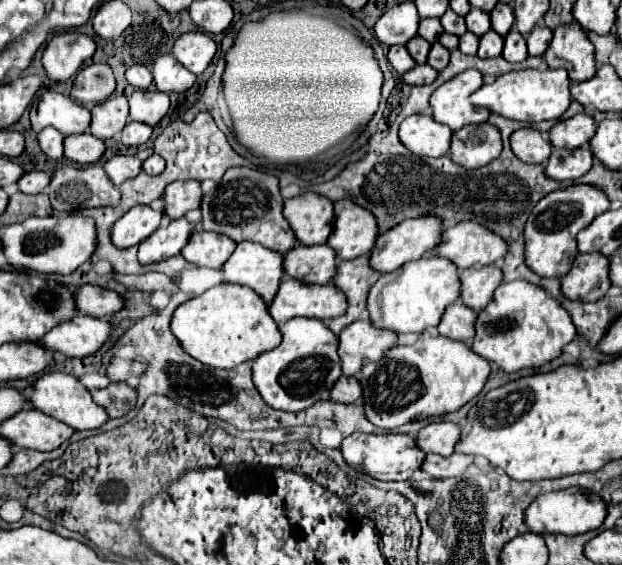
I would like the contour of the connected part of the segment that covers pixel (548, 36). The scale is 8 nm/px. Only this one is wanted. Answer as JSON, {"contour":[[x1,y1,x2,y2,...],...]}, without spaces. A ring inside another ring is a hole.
{"contour":[[536,26,536,28,530,32,530,36,526,38,528,56,542,56,542,54,546,52,550,40,552,40,552,30,548,30,546,26,542,26,542,28]]}

